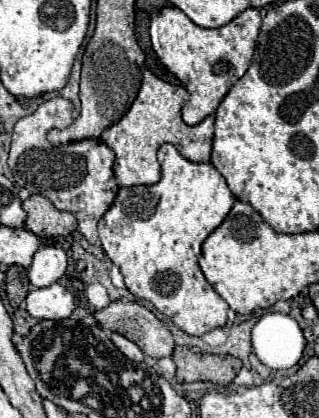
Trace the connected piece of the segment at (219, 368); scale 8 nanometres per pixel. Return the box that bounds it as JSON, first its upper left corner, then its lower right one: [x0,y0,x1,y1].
[173,347,243,385]

